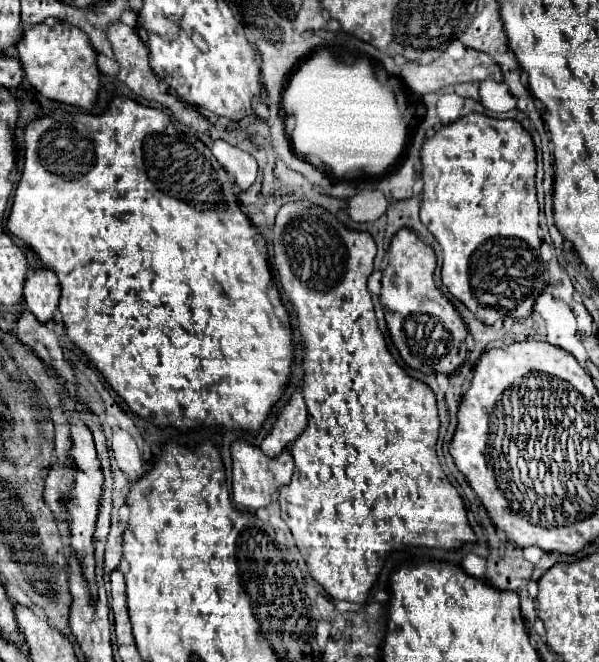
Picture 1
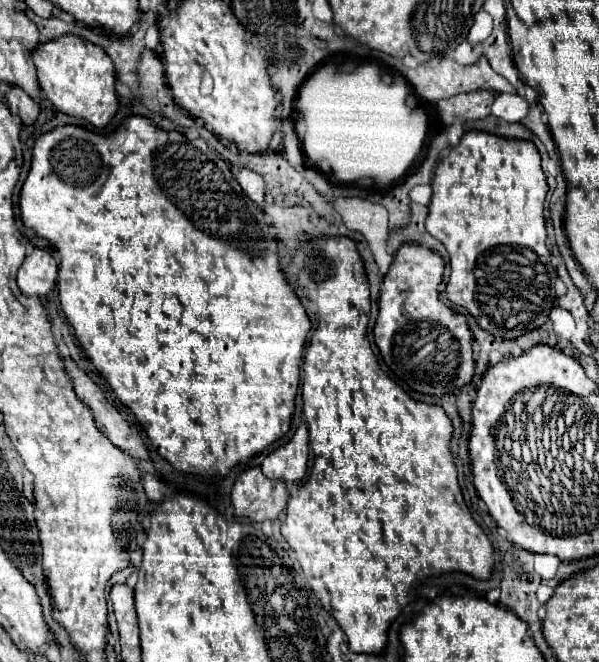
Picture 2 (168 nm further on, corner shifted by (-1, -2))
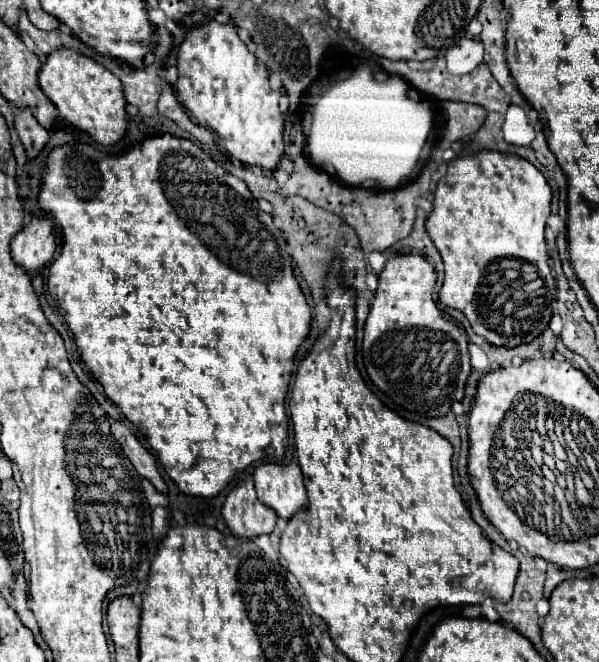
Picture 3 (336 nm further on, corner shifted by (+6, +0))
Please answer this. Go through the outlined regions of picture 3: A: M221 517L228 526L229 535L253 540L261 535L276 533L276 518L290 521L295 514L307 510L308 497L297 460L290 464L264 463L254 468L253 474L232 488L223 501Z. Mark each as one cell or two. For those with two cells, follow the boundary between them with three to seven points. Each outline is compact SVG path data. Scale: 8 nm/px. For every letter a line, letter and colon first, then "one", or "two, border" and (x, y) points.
A: two, border (252, 475), (257, 498), (277, 516)

